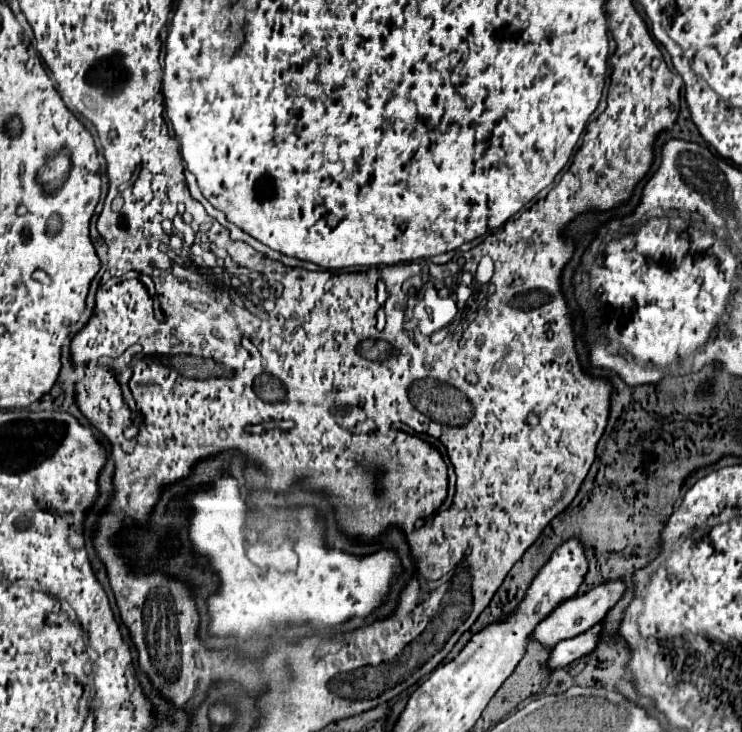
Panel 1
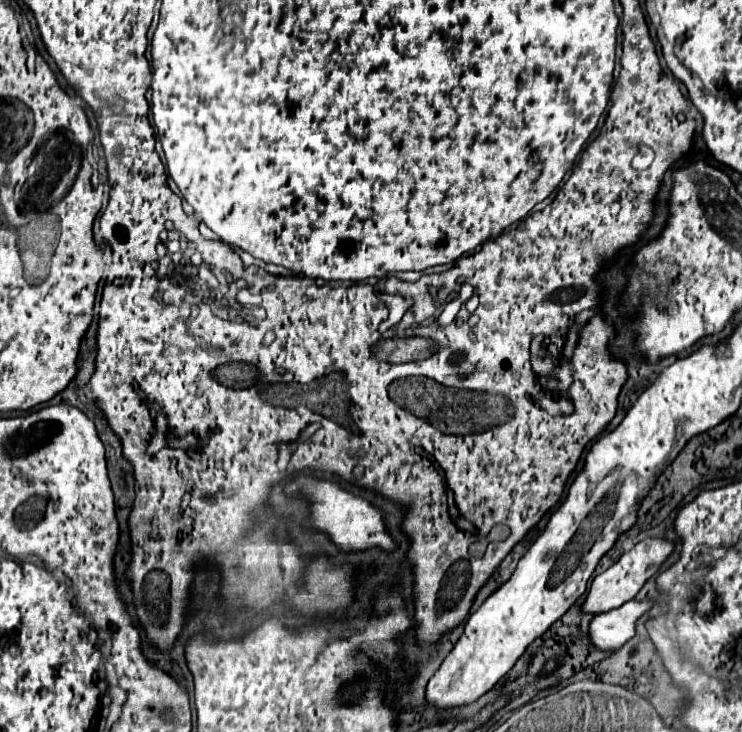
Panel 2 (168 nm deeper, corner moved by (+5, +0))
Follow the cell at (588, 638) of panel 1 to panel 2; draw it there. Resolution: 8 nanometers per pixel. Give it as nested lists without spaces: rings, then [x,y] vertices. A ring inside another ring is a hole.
[[[631,599],[623,603],[617,609],[611,609],[607,613],[599,613],[591,621],[591,643],[597,649],[619,649],[635,635],[635,623],[641,615],[645,615],[655,603],[651,599]]]

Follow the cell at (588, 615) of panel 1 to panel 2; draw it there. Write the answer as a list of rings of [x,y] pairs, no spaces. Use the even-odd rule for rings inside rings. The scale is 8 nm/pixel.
[[[649,537],[639,541],[631,551],[621,555],[621,559],[615,565],[611,565],[607,571],[599,573],[593,579],[587,599],[583,603],[583,611],[597,615],[597,613],[605,613],[609,609],[621,607],[625,601],[631,601],[639,593],[639,589],[645,585],[645,581],[653,577],[659,571],[659,567],[669,559],[669,555],[673,553],[673,547],[675,547],[673,541],[659,539],[659,537]]]

